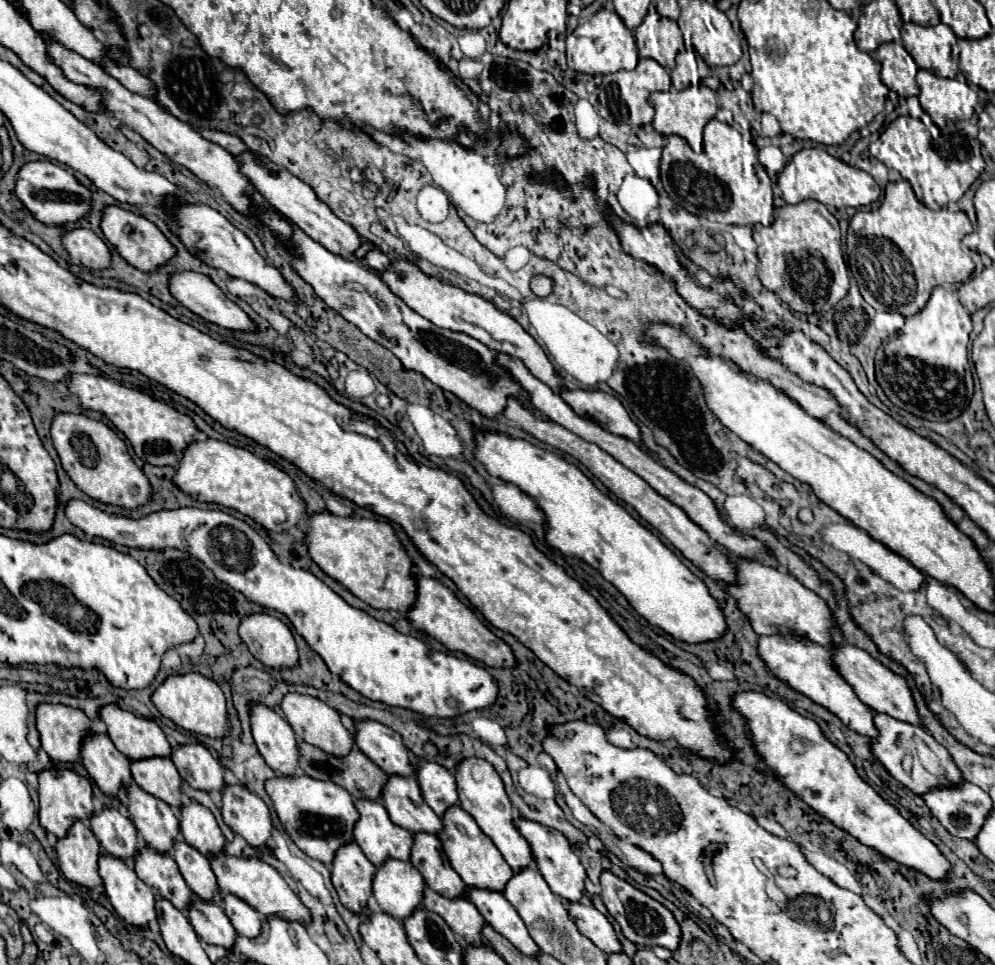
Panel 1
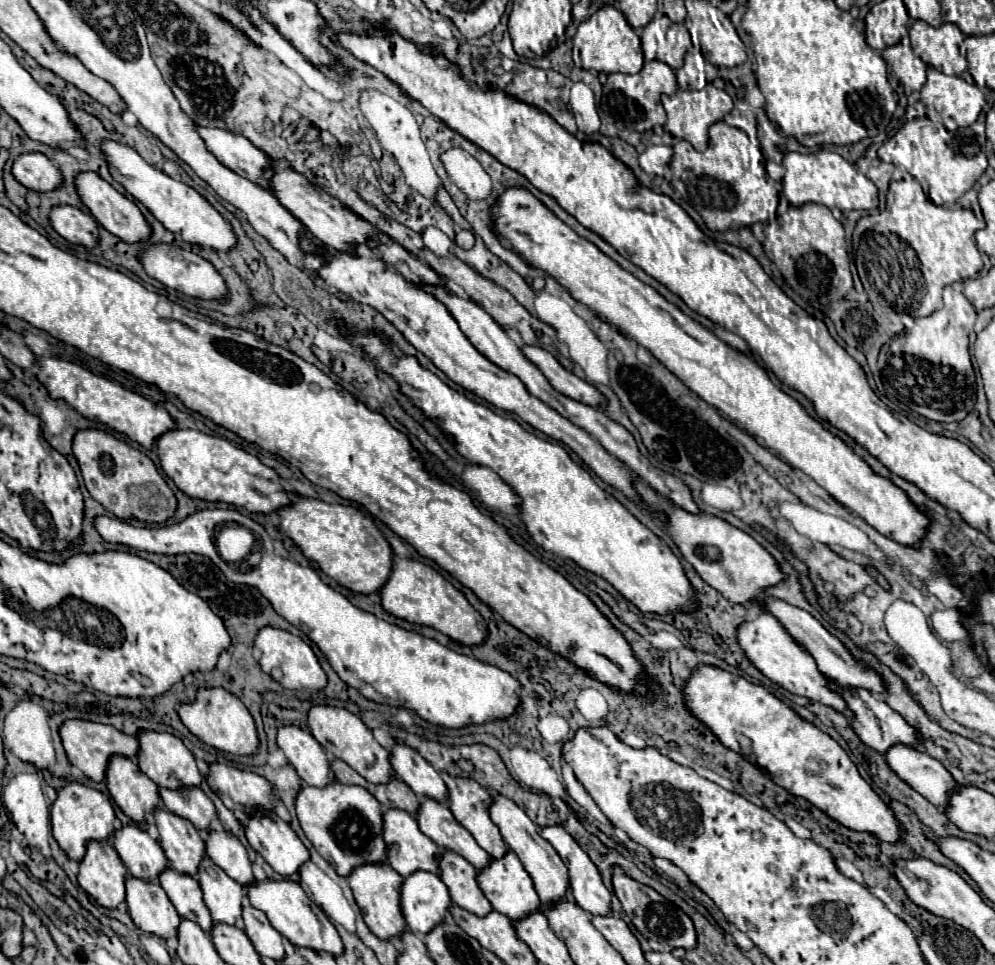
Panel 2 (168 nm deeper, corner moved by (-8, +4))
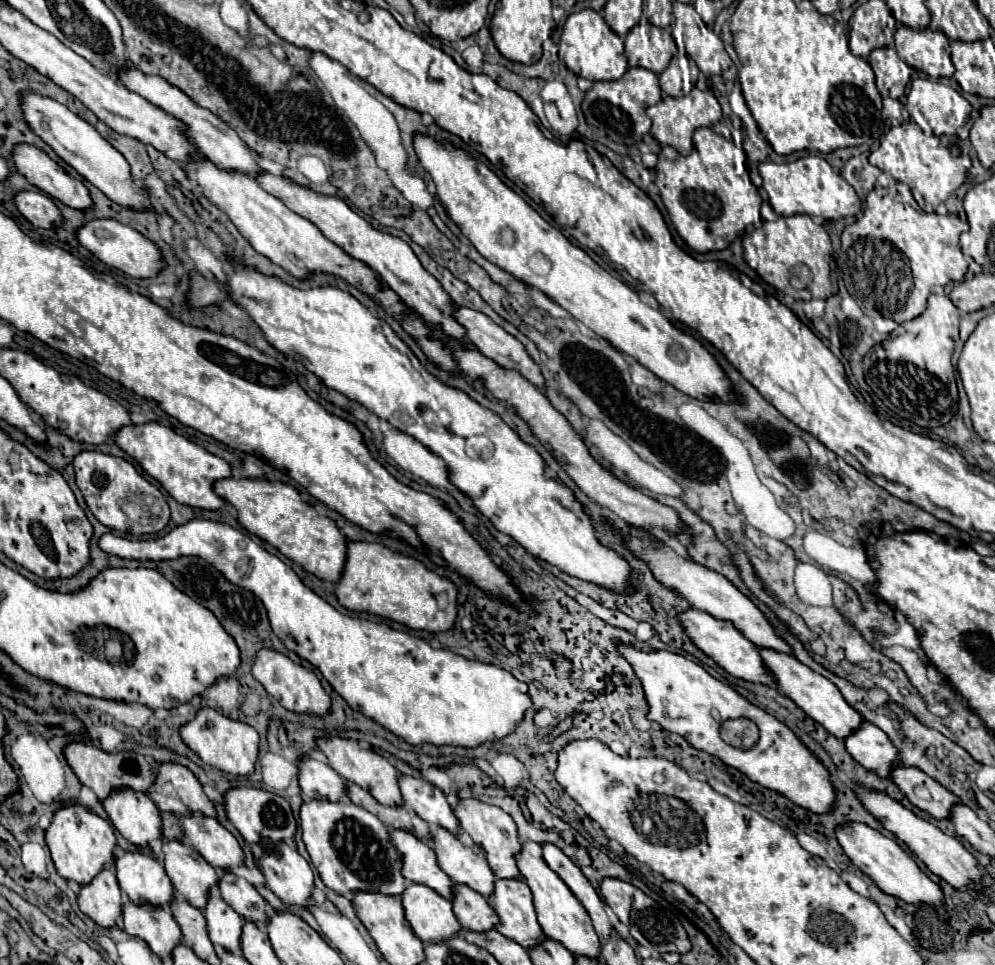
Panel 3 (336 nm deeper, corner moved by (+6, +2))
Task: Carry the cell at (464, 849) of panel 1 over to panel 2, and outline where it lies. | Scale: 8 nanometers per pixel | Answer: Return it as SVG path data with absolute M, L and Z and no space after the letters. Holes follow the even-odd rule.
M508 849L508 855L504 855L504 859L492 859L492 863L488 863L488 867L484 867L484 871L478 871L476 879L478 879L480 889L484 891L486 899L492 903L492 907L510 919L526 917L530 911L536 911L540 907L540 899L538 899L538 893L534 889L530 875L524 871L516 853L510 849Z

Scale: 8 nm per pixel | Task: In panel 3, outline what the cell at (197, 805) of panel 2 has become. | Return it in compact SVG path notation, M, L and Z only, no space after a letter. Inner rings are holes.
M200 813L178 817L186 841L216 869L232 871L244 865L244 851L238 839L226 831L216 819Z

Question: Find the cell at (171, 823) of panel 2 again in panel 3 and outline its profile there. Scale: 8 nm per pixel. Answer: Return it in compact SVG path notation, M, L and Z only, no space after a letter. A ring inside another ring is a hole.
M162 839L166 863L164 869L178 891L178 897L186 899L196 909L204 909L208 893L218 887L218 873L206 859L178 839Z

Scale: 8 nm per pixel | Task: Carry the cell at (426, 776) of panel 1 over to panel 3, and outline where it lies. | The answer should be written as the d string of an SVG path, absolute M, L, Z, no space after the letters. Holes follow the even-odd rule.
M462 799L460 803L462 803L462 807L454 809L454 813L460 821L460 827L464 829L464 833L468 833L472 837L472 841L476 845L484 847L488 865L494 871L494 875L500 879L522 879L516 859L514 859L514 855L518 855L522 851L522 841L518 837L518 827L514 825L512 817L508 813L504 813L502 809L486 805L478 799Z

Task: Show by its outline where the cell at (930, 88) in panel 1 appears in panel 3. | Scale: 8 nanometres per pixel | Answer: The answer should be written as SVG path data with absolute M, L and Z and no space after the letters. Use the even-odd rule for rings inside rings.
M914 79L910 83L905 107L910 114L910 121L914 121L927 136L954 135L956 129L968 121L970 111L972 111L970 103L958 91L954 91L948 85L934 83L930 79Z

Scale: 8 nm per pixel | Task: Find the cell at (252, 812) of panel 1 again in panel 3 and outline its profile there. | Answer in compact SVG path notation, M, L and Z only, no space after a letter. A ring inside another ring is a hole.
M278 843L272 853L264 853L264 857L258 859L258 865L266 877L266 887L282 899L284 905L302 905L302 907L312 907L316 905L314 899L314 873L306 859L292 849L286 843Z

